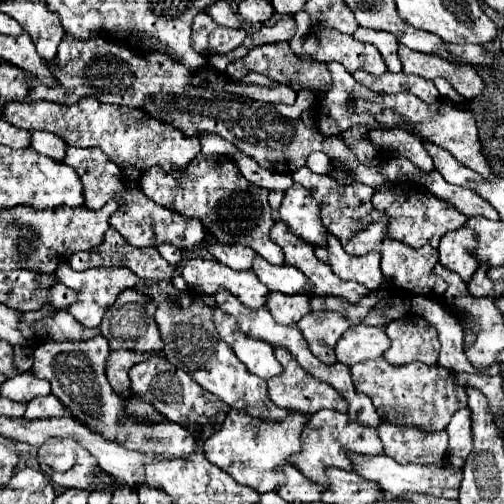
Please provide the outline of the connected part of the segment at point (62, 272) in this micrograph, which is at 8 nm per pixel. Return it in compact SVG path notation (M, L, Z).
M68 262L60 264L58 270L55 271L57 279L68 288L72 288L78 295L76 304L72 304L68 308L70 314L74 314L74 318L80 320L82 326L86 328L96 328L100 326L100 320L104 316L104 312L114 304L116 296L124 290L124 288L136 288L138 284L144 284L142 278L134 276L128 268L92 268L92 270L84 270L84 272L76 272L70 268Z

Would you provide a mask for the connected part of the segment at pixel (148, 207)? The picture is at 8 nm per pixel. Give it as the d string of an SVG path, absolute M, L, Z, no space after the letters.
M66 148L66 156L62 158L66 166L72 166L82 182L84 206L90 210L102 208L108 200L118 200L118 214L110 218L110 226L118 230L128 244L144 248L144 246L158 246L158 244L174 244L178 248L192 250L204 242L204 226L196 218L186 218L184 214L172 212L164 206L154 204L144 196L140 184L122 178L122 170L100 150L100 148Z

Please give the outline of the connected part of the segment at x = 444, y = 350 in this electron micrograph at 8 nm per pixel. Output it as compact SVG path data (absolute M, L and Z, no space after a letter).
M414 296L412 310L438 328L438 336L440 336L440 344L442 344L438 364L442 364L444 368L448 368L454 374L476 372L476 374L496 376L502 372L500 364L494 364L494 366L482 370L482 368L474 368L474 364L470 364L470 360L466 360L466 356L462 352L462 338L464 338L462 326L458 324L456 316L442 302L428 300L426 296Z

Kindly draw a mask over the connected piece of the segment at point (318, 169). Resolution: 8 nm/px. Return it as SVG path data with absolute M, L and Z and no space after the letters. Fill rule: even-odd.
M313 152L307 157L305 166L316 174L327 175L330 171L330 159L323 152Z

